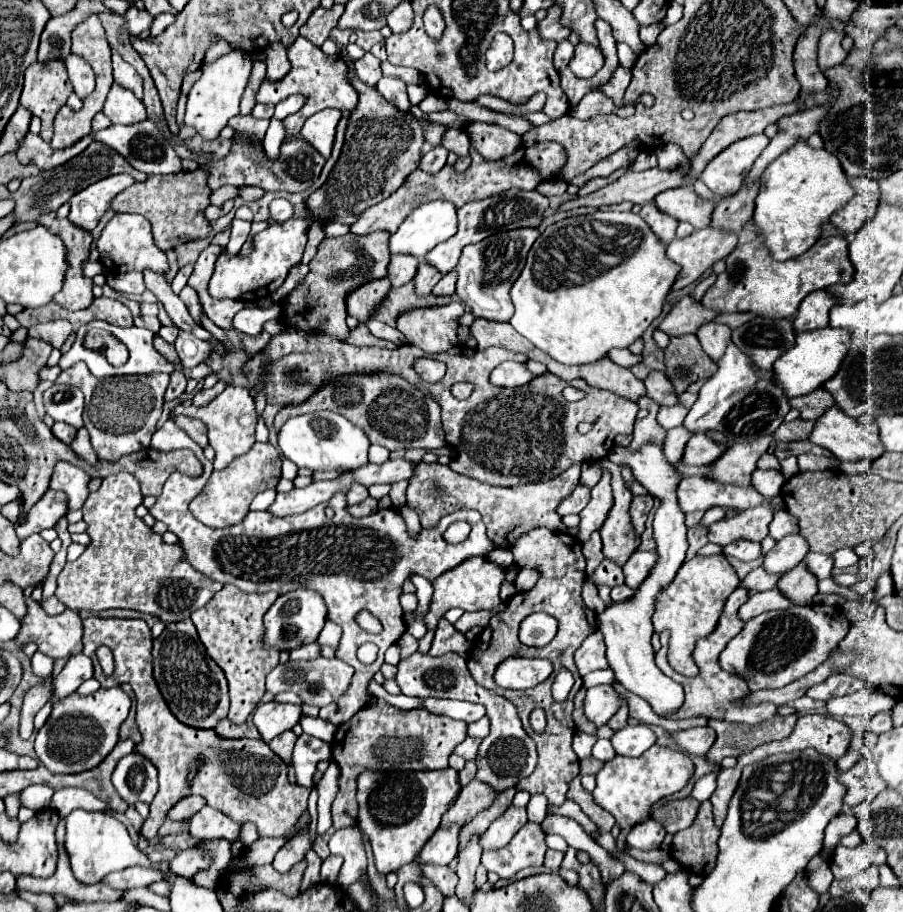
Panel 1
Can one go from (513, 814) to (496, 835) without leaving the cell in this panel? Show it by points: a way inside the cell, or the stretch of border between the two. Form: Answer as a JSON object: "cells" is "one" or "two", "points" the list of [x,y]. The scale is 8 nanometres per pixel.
{"cells":"one","points":[[504,823]]}

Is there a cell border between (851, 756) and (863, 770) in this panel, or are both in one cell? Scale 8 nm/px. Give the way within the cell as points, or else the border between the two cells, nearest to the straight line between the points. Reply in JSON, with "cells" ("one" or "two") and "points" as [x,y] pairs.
{"cells":"two","points":[[839,774],[845,773],[847,770],[850,770],[856,763],[858,763],[859,760],[861,760],[861,758]]}

